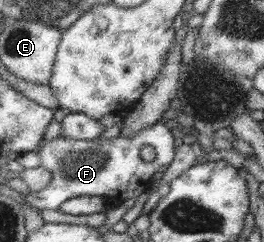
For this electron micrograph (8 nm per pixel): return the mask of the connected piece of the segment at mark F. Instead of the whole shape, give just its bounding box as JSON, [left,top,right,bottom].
[24,123,174,209]

